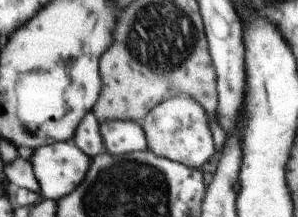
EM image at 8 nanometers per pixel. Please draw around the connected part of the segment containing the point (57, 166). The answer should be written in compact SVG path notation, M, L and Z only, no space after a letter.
M68 141L52 142L37 148L30 161L41 198L56 201L78 188L91 163L90 158Z

